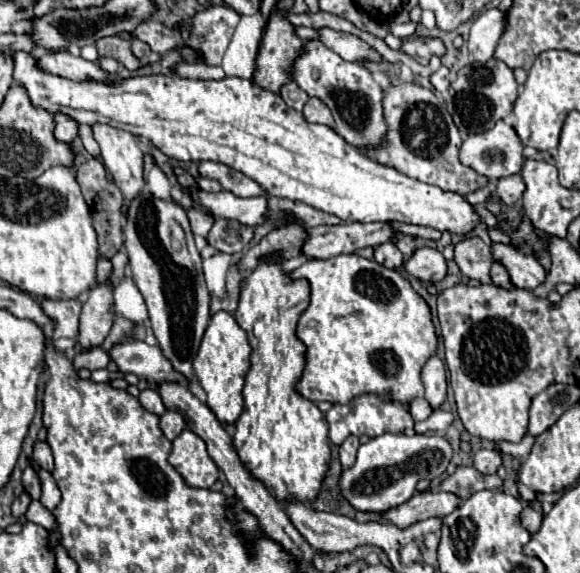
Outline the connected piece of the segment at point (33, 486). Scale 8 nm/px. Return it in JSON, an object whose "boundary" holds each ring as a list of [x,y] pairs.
{"boundary":[[[25,468],[25,470],[23,470],[21,484],[23,484],[25,492],[27,492],[27,494],[29,494],[33,500],[39,500],[39,496],[41,496],[41,486],[39,486],[37,472],[35,472],[33,468]]]}

